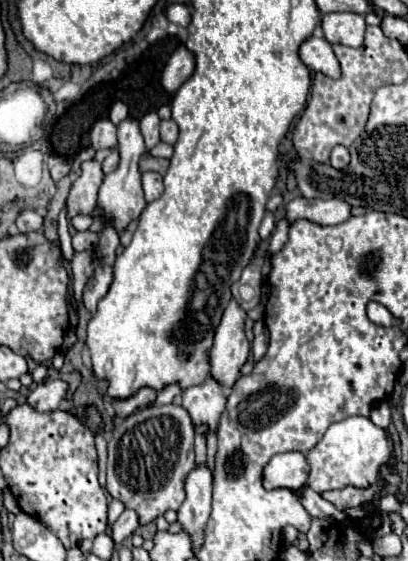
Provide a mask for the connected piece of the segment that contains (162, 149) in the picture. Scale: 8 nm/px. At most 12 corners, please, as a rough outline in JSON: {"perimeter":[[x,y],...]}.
{"perimeter":[[159,143],[149,149],[149,157],[169,159],[173,155],[173,147],[167,143]]}

